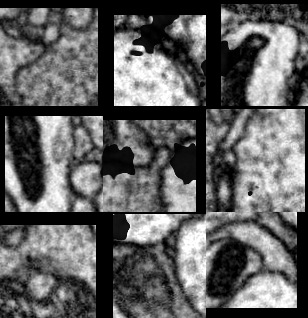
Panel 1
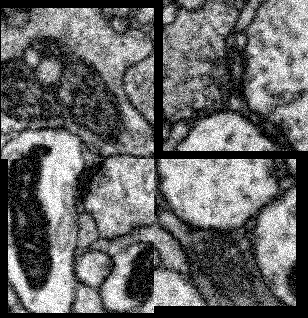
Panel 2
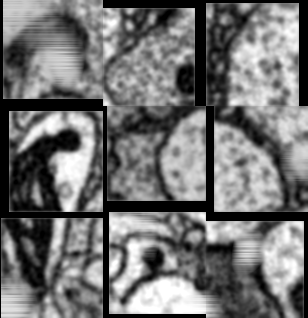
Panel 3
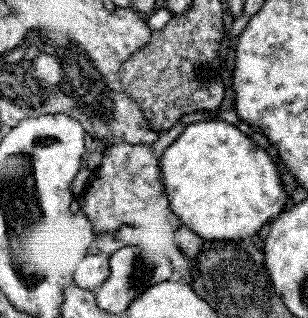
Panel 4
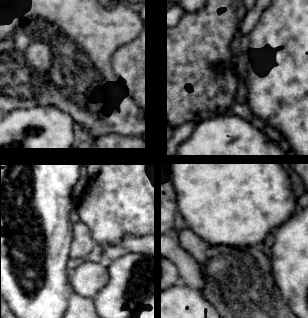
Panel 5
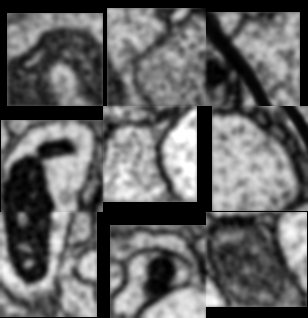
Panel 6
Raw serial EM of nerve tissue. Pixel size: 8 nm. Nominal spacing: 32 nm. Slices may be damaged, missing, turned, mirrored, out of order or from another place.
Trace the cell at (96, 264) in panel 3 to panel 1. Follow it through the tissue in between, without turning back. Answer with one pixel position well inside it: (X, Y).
(85, 179)

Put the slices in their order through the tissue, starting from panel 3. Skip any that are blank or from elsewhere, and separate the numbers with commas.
3, 6, 4, 5, 2, 1

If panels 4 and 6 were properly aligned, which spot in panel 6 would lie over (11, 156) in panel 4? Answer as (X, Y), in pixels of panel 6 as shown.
(18, 165)

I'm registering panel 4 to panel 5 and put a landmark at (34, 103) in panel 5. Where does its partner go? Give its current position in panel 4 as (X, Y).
(43, 114)

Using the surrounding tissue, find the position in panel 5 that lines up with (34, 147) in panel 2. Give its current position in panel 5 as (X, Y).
(24, 128)

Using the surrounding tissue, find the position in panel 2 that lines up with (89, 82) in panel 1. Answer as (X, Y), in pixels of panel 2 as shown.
(204, 65)

